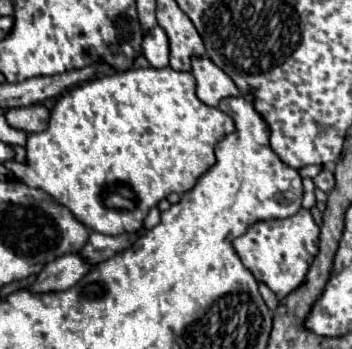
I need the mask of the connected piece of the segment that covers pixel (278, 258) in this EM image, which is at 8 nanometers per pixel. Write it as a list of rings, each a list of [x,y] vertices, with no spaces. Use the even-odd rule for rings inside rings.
[[[299,209],[287,219],[267,219],[249,225],[241,237],[233,239],[233,249],[253,277],[259,283],[265,283],[279,299],[283,299],[303,283],[307,269],[317,255],[317,239],[317,223],[307,209]]]

